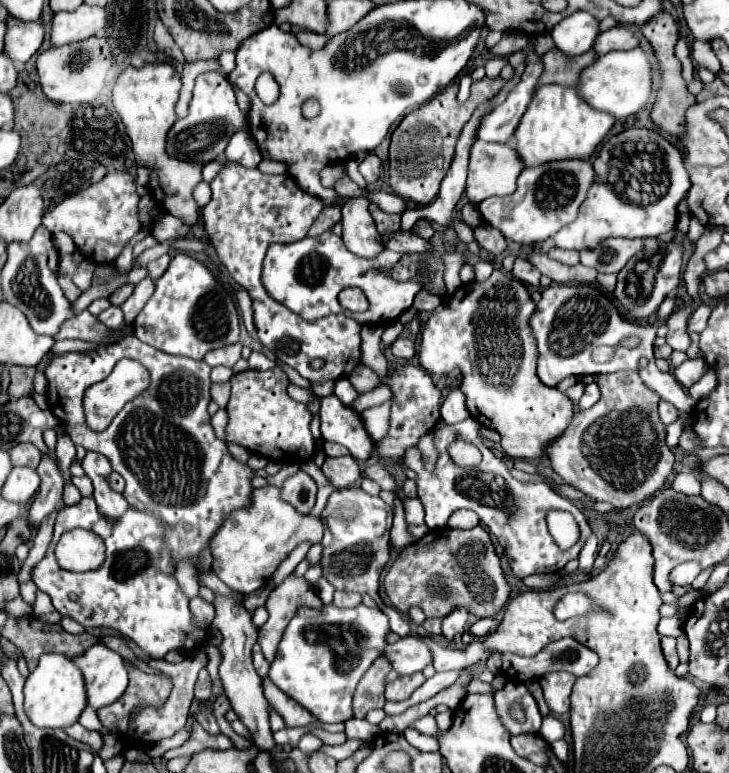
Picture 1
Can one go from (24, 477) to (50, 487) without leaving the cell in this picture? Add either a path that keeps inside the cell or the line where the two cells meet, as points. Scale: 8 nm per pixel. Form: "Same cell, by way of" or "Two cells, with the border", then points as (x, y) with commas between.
Two cells, with the border (26, 508), (34, 499), (34, 496), (38, 493), (41, 484), (41, 476), (38, 474), (37, 468)

